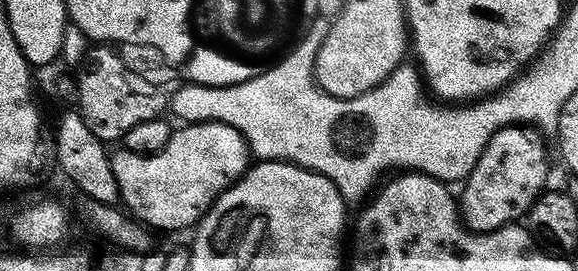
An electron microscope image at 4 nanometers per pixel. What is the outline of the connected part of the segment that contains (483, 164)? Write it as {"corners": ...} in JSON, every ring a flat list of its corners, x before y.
{"corners":[[529,125,501,127,490,138,484,153,464,180,466,188,462,191,462,199,460,195,460,218,469,230,475,233,495,231,498,227,513,224,525,216,531,205,534,204,534,200,542,194,547,186,546,147,542,142,544,142,543,136]]}

